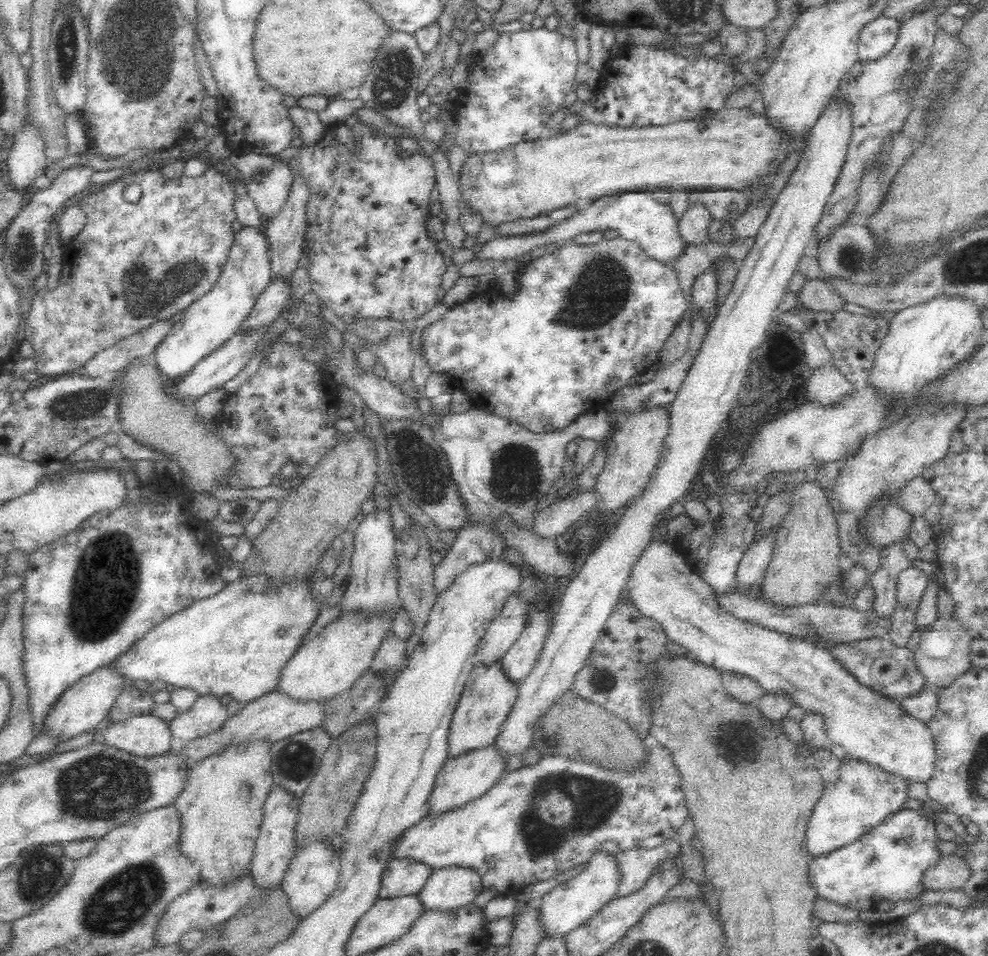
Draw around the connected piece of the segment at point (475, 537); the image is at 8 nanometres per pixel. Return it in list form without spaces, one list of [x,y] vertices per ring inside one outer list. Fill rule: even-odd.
[[[464,527],[457,531],[458,538],[451,551],[435,567],[434,584],[437,590],[448,588],[454,579],[470,566],[504,560],[504,543],[500,536],[484,527]]]

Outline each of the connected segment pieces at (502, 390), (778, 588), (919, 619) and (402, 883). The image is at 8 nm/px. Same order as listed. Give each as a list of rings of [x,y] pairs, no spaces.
[[[620,236],[610,238],[610,240],[600,240],[597,244],[575,244],[571,240],[561,243],[554,252],[544,254],[533,261],[530,260],[520,270],[520,273],[520,286],[512,298],[507,298],[507,300],[502,296],[496,296],[496,290],[490,290],[482,298],[478,296],[474,300],[464,301],[450,308],[441,319],[424,328],[422,352],[432,372],[448,372],[449,370],[455,376],[457,382],[455,388],[457,391],[462,388],[468,391],[474,406],[509,418],[534,432],[560,430],[582,413],[596,412],[604,408],[610,392],[626,386],[630,377],[656,367],[658,354],[688,308],[673,266],[650,258],[635,241],[626,240]]]
[[[817,471],[804,472],[800,483],[788,491],[788,510],[776,527],[775,551],[761,584],[765,598],[776,605],[814,603],[824,586],[832,582],[838,560],[844,557],[832,497],[815,477]]]
[[[937,551],[934,552],[930,564],[934,566],[934,576],[927,578],[924,596],[922,596],[920,604],[914,609],[914,628],[920,632],[920,635],[940,618],[937,596],[943,584],[940,582],[942,571]]]
[[[394,856],[383,872],[379,896],[400,896],[419,892],[428,882],[434,867],[411,856]]]

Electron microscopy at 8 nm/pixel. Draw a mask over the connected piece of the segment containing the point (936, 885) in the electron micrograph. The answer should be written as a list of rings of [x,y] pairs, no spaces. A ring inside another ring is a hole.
[[[964,856],[944,857],[923,876],[923,886],[932,890],[964,890],[972,876],[972,867]]]

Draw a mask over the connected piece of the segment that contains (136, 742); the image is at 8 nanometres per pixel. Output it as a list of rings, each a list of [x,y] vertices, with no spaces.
[[[152,714],[112,721],[101,734],[106,744],[138,756],[154,756],[171,748],[169,724]]]

